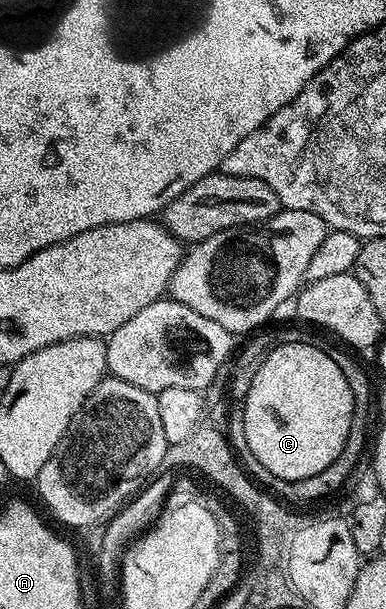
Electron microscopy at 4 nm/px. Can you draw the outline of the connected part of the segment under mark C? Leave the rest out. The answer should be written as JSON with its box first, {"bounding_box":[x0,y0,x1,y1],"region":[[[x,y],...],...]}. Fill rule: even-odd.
{"bounding_box":[243,344,352,480],"region":[[[293,344],[293,348],[272,348],[273,356],[263,358],[265,368],[261,368],[261,372],[255,370],[257,380],[251,382],[249,412],[243,414],[245,432],[249,432],[251,451],[257,452],[261,465],[271,470],[275,478],[306,480],[319,474],[319,470],[327,470],[327,466],[339,458],[351,430],[352,390],[345,388],[345,380],[341,380],[337,366],[321,356],[321,348],[313,352],[316,346],[301,348],[301,344]]]}

